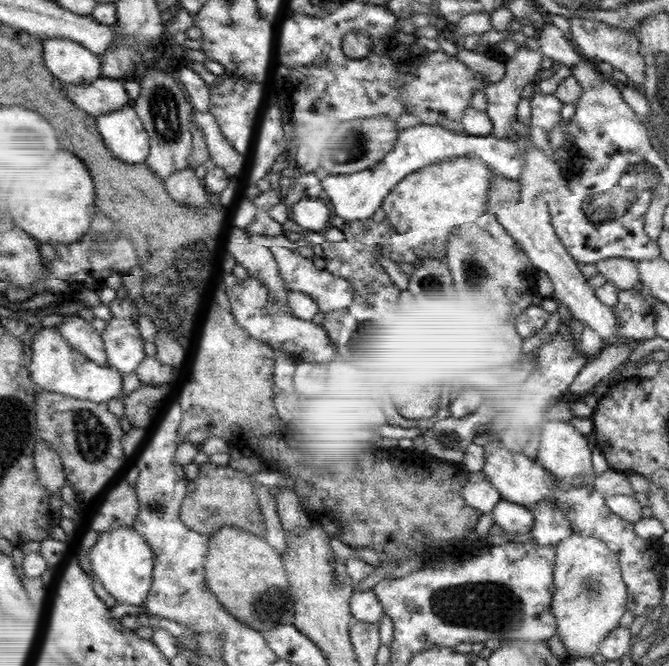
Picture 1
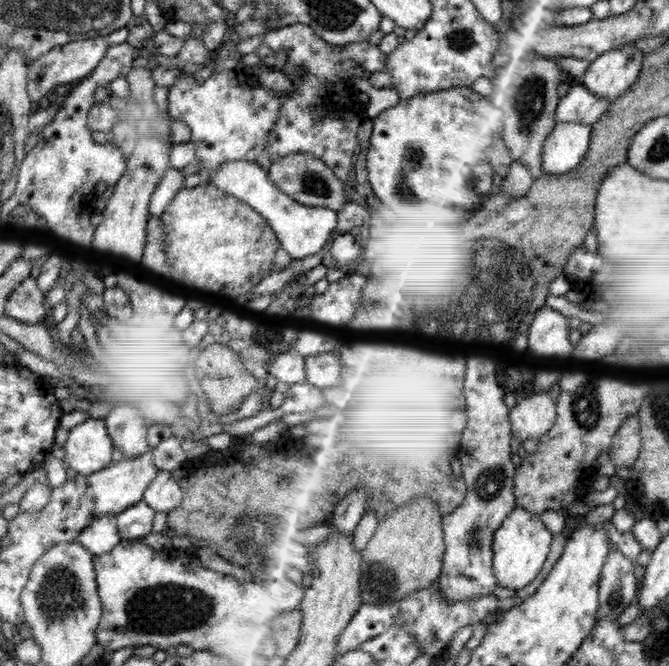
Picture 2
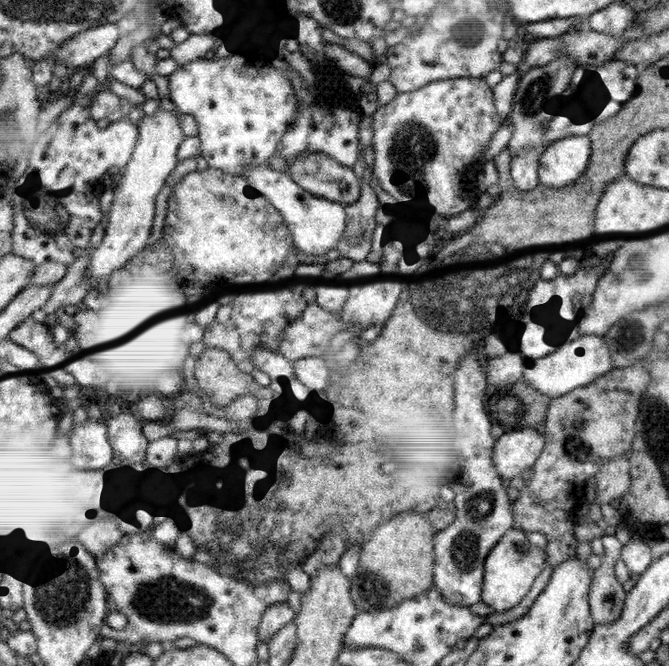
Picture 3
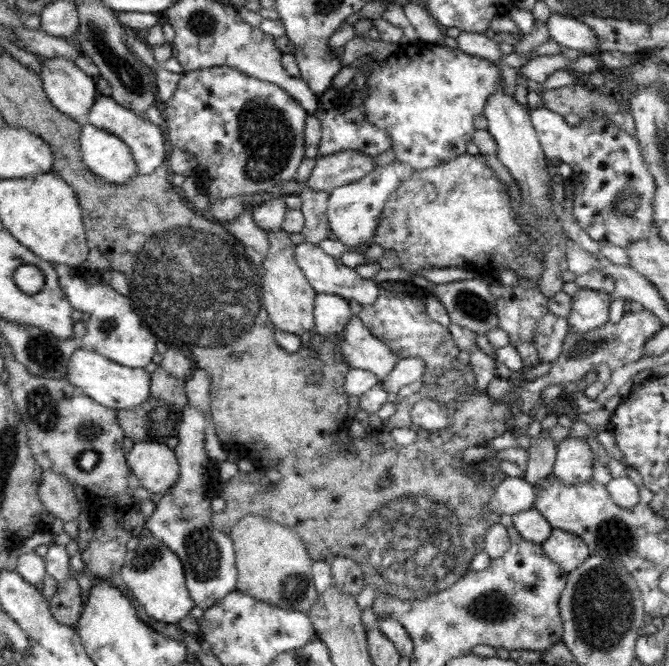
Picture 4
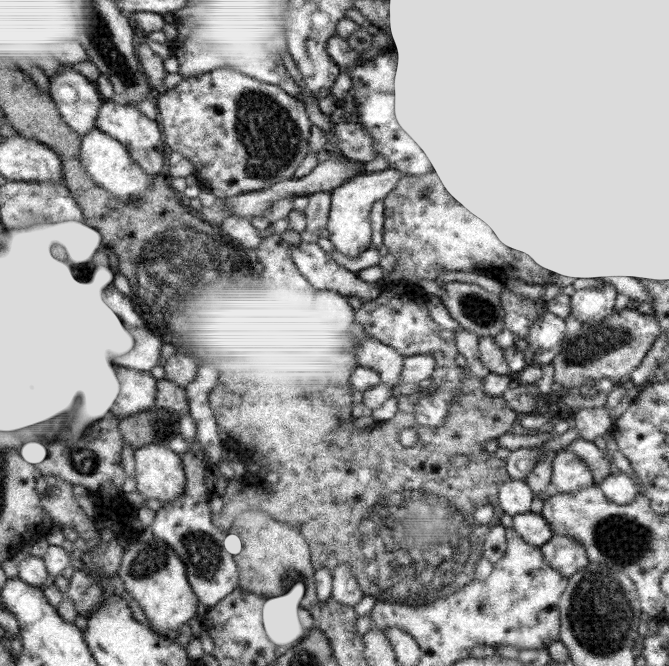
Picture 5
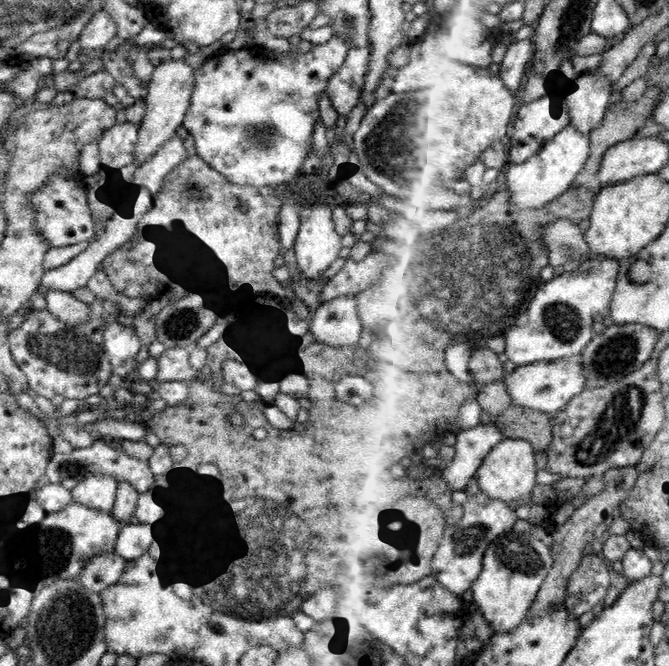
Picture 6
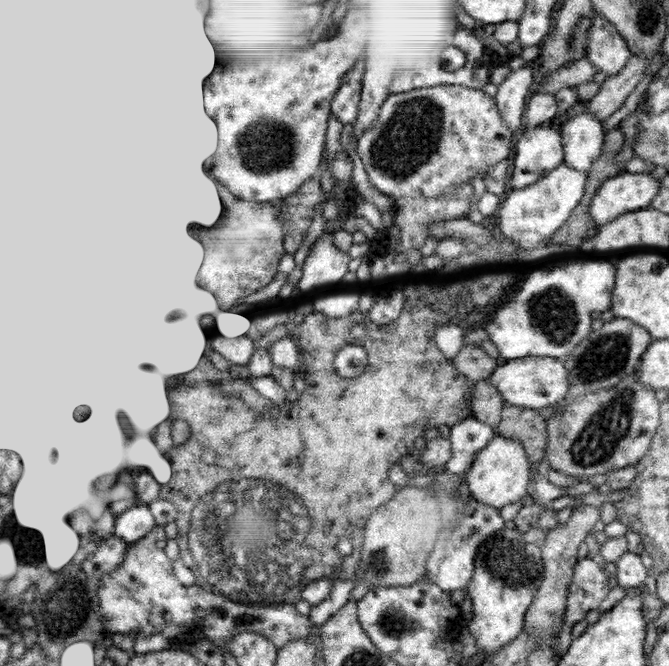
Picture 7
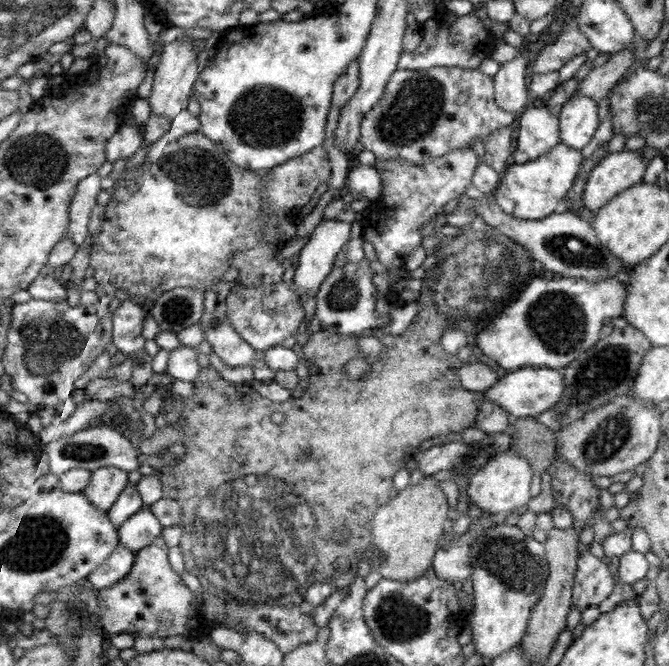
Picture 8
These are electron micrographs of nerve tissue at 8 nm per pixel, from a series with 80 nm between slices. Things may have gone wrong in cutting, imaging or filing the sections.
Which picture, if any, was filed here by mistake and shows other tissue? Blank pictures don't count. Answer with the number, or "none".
none

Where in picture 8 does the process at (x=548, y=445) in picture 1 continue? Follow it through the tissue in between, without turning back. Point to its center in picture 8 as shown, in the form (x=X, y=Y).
(x=107, y=485)

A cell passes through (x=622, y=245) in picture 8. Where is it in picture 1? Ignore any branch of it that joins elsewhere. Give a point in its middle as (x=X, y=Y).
(x=54, y=204)

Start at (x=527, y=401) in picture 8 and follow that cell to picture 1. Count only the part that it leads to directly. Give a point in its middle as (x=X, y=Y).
(x=56, y=369)

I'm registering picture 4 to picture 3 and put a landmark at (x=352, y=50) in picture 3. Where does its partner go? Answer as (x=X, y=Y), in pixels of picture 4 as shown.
(x=318, y=42)

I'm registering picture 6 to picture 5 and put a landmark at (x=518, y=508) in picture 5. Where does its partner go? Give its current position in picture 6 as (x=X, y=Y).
(x=147, y=518)

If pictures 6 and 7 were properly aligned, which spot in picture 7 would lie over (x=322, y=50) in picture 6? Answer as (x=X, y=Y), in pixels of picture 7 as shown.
(x=327, y=52)

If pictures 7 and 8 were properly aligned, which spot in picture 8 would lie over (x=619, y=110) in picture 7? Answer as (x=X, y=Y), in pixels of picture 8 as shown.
(x=620, y=82)

